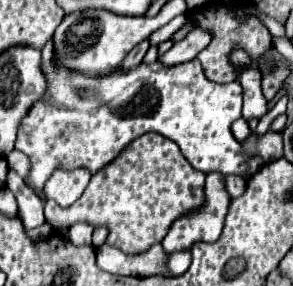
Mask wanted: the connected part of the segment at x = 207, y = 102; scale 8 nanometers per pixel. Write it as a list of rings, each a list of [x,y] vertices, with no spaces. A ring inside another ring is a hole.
[[[52,42],[44,46],[42,50],[42,70],[48,80],[48,94],[32,106],[32,110],[26,114],[24,122],[18,130],[16,150],[24,152],[30,158],[30,170],[26,176],[26,184],[32,188],[42,188],[48,176],[54,168],[62,170],[74,170],[80,166],[88,166],[90,172],[96,172],[108,164],[120,150],[132,142],[134,138],[146,134],[146,132],[158,132],[170,140],[174,140],[184,158],[196,168],[210,172],[222,172],[222,174],[238,174],[246,176],[246,160],[248,156],[242,154],[238,140],[232,136],[232,122],[240,118],[242,110],[242,86],[240,82],[228,82],[228,84],[216,84],[208,80],[202,72],[200,62],[184,62],[178,66],[162,66],[158,62],[152,64],[140,64],[128,72],[114,70],[108,78],[84,78],[80,74],[70,74],[68,70],[54,68],[52,62]]]

